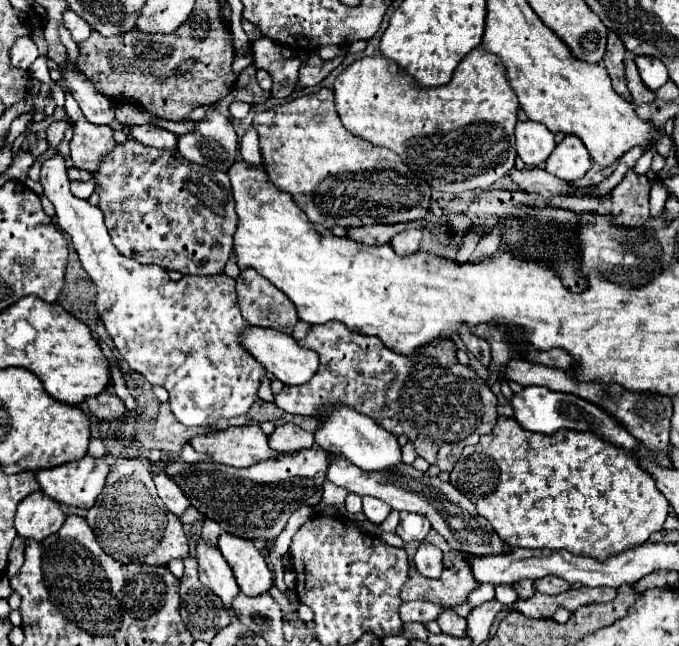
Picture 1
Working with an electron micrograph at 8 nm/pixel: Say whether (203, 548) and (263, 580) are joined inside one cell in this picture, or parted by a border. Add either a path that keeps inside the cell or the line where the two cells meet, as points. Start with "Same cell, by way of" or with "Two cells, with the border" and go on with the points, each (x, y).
Two cells, with the border (217, 545), (220, 552), (222, 552), (222, 556), (232, 569), (240, 593)

